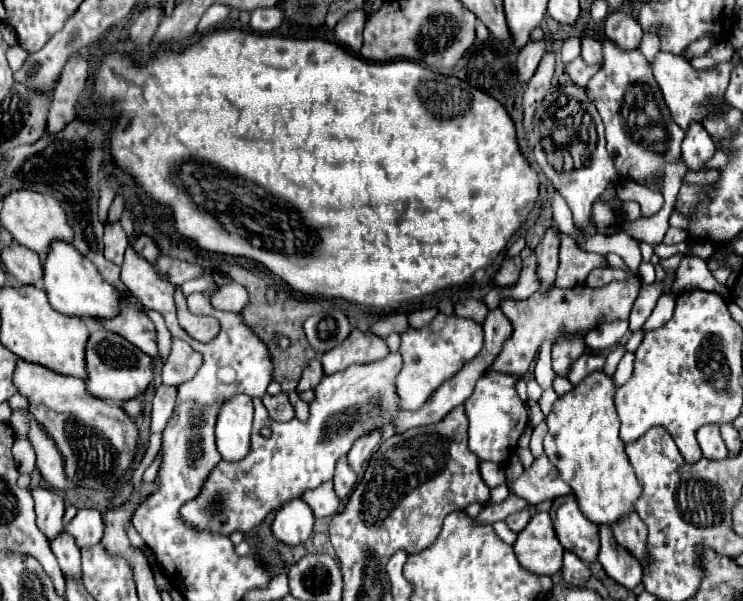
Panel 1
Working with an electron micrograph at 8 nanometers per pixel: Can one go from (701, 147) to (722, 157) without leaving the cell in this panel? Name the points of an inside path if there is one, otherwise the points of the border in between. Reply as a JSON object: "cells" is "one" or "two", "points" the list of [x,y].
{"cells":"two","points":[[689,169],[693,171],[702,170],[704,164],[716,153],[717,149]]}

